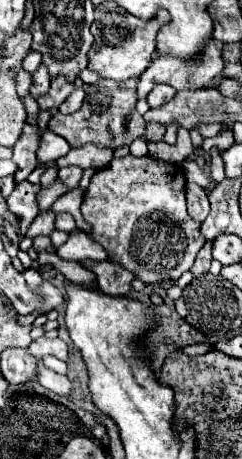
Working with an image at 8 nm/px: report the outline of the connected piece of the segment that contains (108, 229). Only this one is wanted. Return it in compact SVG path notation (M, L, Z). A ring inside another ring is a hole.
M132 157L112 159L108 167L94 173L82 201L84 221L90 225L88 235L104 247L108 253L108 261L122 265L136 279L144 283L156 283L162 279L178 279L184 271L188 271L204 245L204 237L200 233L200 223L192 221L186 213L186 195L184 195L184 171L180 165L156 161L152 157Z

